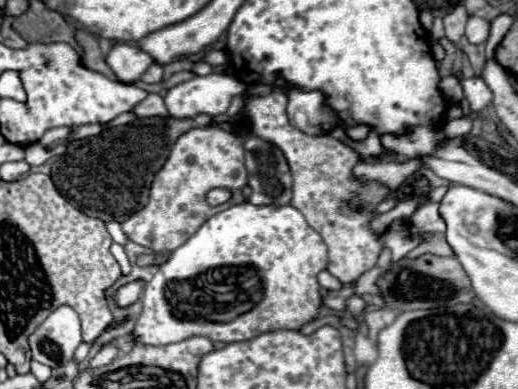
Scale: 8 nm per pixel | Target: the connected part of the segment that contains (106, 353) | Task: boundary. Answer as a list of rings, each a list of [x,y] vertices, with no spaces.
[[[103,347],[95,357],[89,359],[87,367],[91,367],[91,369],[95,369],[95,367],[103,367],[103,365],[111,363],[111,361],[117,357],[117,353],[119,353],[117,347]]]

